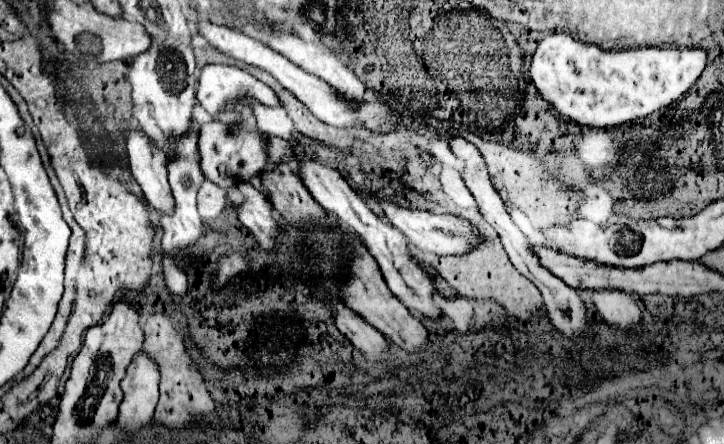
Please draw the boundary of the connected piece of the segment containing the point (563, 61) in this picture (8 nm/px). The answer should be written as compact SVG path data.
M566 34L560 38L544 38L532 58L528 70L530 80L536 84L538 92L546 102L550 102L562 116L586 124L586 126L618 126L624 122L634 122L636 118L646 118L648 114L662 110L676 102L688 88L698 80L706 66L704 48L636 48L632 52L606 52L598 46L582 44Z

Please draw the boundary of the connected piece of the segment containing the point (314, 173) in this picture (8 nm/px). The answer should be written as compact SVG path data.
M304 160L304 178L302 180L304 180L308 192L314 196L314 200L326 212L332 212L348 230L352 230L352 232L356 232L356 236L360 236L362 244L366 246L370 256L380 266L380 272L388 284L388 288L394 292L394 296L398 296L402 300L402 304L408 306L410 310L416 310L426 318L438 318L440 308L432 302L432 292L434 292L432 276L426 270L422 270L422 266L416 264L416 260L412 260L412 256L408 254L410 248L408 248L408 244L404 244L404 236L400 236L400 232L396 232L396 228L392 228L390 224L384 224L336 170L320 166L314 160Z

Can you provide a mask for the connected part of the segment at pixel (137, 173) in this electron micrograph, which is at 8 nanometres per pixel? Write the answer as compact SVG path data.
M140 130L126 134L126 148L132 176L140 184L146 202L160 214L172 214L174 198L168 184L164 156L160 156L160 152L152 152L152 144L140 136Z

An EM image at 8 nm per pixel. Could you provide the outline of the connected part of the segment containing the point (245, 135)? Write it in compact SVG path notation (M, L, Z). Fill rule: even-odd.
M244 108L240 114L240 122L234 126L234 132L228 134L230 124L226 122L210 122L200 128L198 136L198 154L200 154L200 170L202 174L218 184L220 188L234 188L238 182L248 182L254 176L260 176L266 168L264 152L260 148L260 130L256 128L256 118L250 108Z

